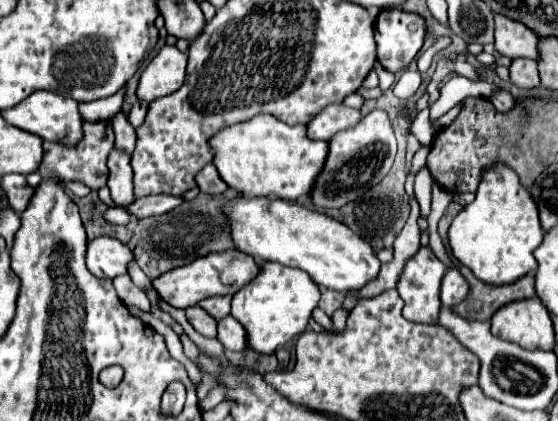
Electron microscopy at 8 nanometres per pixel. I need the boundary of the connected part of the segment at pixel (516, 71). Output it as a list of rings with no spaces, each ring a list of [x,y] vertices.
[[[515,58],[509,66],[509,78],[519,88],[535,88],[541,84],[537,74],[537,62],[529,58]]]

